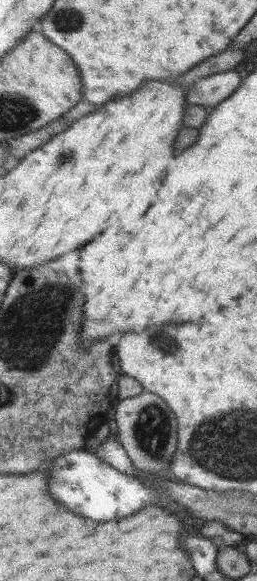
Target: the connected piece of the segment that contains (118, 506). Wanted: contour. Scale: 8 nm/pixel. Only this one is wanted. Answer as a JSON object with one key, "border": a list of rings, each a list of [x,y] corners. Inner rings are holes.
{"border":[[[83,448],[48,460],[43,469],[50,476],[49,494],[53,494],[57,502],[69,510],[75,510],[75,514],[83,514],[97,522],[133,514],[147,504],[159,504],[159,492],[155,487],[141,482],[137,476],[122,473],[97,454],[91,454]]]}

